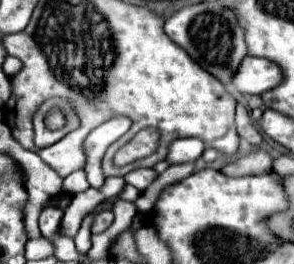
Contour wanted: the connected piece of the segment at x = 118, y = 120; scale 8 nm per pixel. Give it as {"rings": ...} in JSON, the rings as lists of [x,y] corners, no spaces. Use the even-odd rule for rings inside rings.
{"rings":[[[113,117],[105,121],[103,125],[95,127],[87,139],[85,139],[85,155],[87,155],[87,165],[85,173],[91,187],[101,187],[103,185],[103,171],[101,171],[101,159],[111,143],[115,143],[119,137],[123,137],[131,127],[131,121],[127,117]]]}

